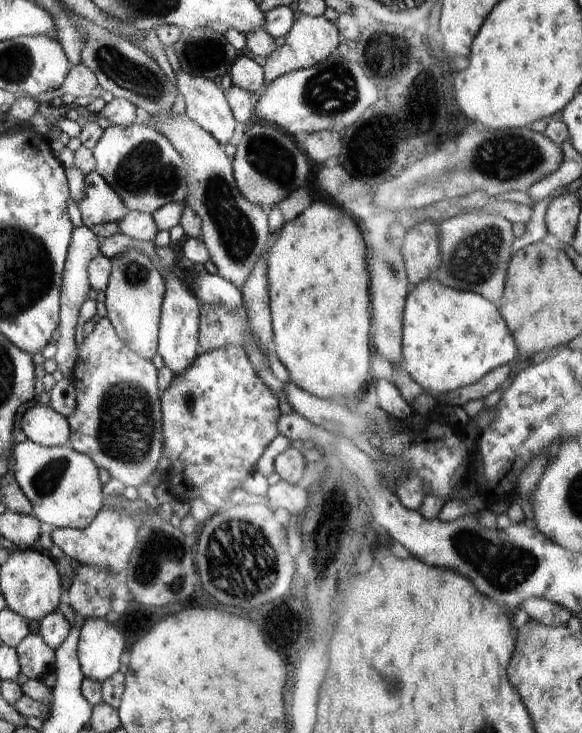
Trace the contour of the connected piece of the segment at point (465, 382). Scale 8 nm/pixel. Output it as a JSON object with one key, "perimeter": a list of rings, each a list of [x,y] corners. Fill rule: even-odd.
{"perimeter":[[[434,277],[407,294],[403,312],[403,369],[426,393],[440,396],[473,385],[510,360],[522,360],[503,316],[479,294],[444,286]]]}

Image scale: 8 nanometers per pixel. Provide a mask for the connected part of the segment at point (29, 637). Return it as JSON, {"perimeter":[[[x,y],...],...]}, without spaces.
{"perimeter":[[[28,633],[15,649],[24,674],[28,674],[28,666],[34,666],[34,660],[38,660],[36,667],[42,673],[42,677],[55,666],[55,650],[50,648],[39,634]]]}

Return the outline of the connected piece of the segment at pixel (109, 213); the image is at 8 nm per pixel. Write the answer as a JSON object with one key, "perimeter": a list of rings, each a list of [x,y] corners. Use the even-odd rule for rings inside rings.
{"perimeter":[[[95,170],[85,176],[83,197],[77,205],[83,224],[89,229],[109,220],[120,222],[130,211],[116,191]]]}

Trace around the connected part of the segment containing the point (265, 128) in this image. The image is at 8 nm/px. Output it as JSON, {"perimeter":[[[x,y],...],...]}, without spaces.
{"perimeter":[[[257,121],[246,128],[241,142],[236,146],[233,175],[243,197],[264,210],[282,202],[291,192],[303,187],[310,166],[300,141],[284,133],[276,125]]]}

